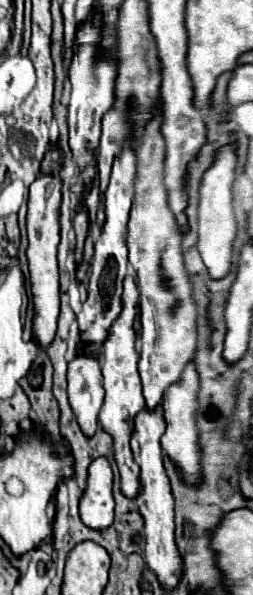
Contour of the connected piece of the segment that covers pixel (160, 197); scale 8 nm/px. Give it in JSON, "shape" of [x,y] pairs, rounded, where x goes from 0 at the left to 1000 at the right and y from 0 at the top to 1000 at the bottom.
{"shape":[[[628,168],[613,171],[613,198],[565,218],[565,239],[542,252],[542,303],[534,333],[510,363],[502,417],[510,444],[534,454],[557,491],[557,565],[549,565],[549,629],[565,642],[565,666],[581,686],[605,689],[644,659],[715,635],[731,612],[763,602],[779,585],[779,514],[763,504],[763,481],[723,447],[715,393],[692,387],[692,360],[660,346],[660,316],[644,313],[652,239],[628,218]]]}

